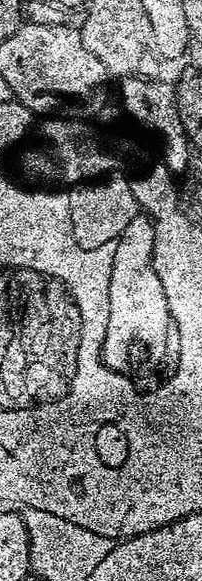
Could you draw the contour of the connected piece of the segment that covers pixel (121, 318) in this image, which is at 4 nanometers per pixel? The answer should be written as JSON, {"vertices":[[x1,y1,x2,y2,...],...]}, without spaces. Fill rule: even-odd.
{"vertices":[[137,212,116,239,110,259,114,300,112,322,108,324,108,354,128,354,128,362,108,362,108,366,132,374,132,378,144,382,144,386,153,386,156,382,156,378,140,378,140,374,152,370,152,362,132,362,132,350,124,350,124,342,132,342,132,338,152,338,152,334,156,334,156,338,168,338,168,334,172,334,172,338,176,338,176,330,172,330,172,322,168,322,168,310,164,310,164,298,160,298,160,282,156,282,158,272,152,266,155,239,156,223,149,215],[136,370,140,370,140,374,136,374]]}

